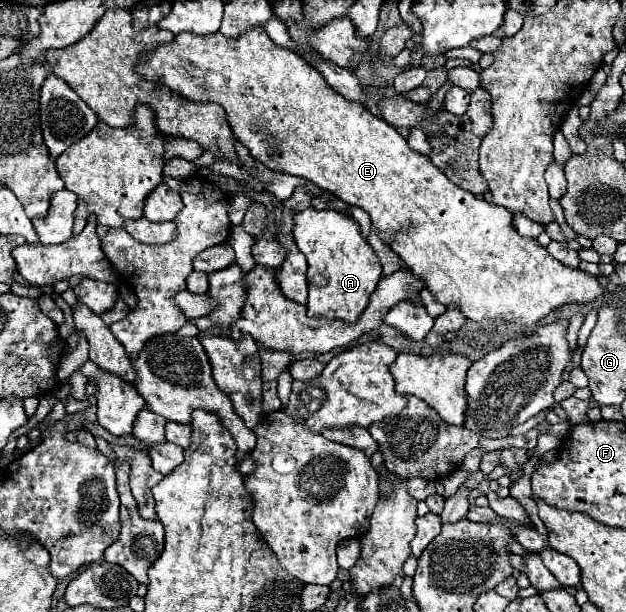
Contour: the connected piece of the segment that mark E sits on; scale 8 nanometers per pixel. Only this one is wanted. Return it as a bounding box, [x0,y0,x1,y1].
[137,26,607,328]

